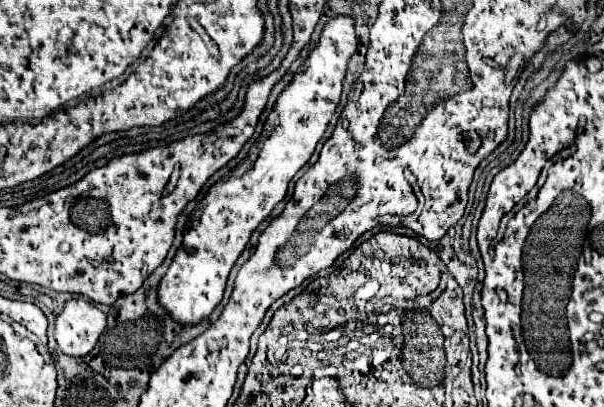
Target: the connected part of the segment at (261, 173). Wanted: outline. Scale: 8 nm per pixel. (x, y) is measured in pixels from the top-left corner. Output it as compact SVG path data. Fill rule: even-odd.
M338 16L324 26L320 44L308 56L304 66L300 66L292 84L280 94L270 112L254 146L256 158L252 170L248 170L246 176L224 178L214 184L190 214L190 230L186 230L184 244L176 252L158 290L158 300L162 300L162 306L166 306L178 322L198 324L202 318L210 316L222 300L228 274L246 248L252 232L272 208L284 200L290 180L314 154L314 148L338 106L346 64L354 54L356 44L352 18Z

